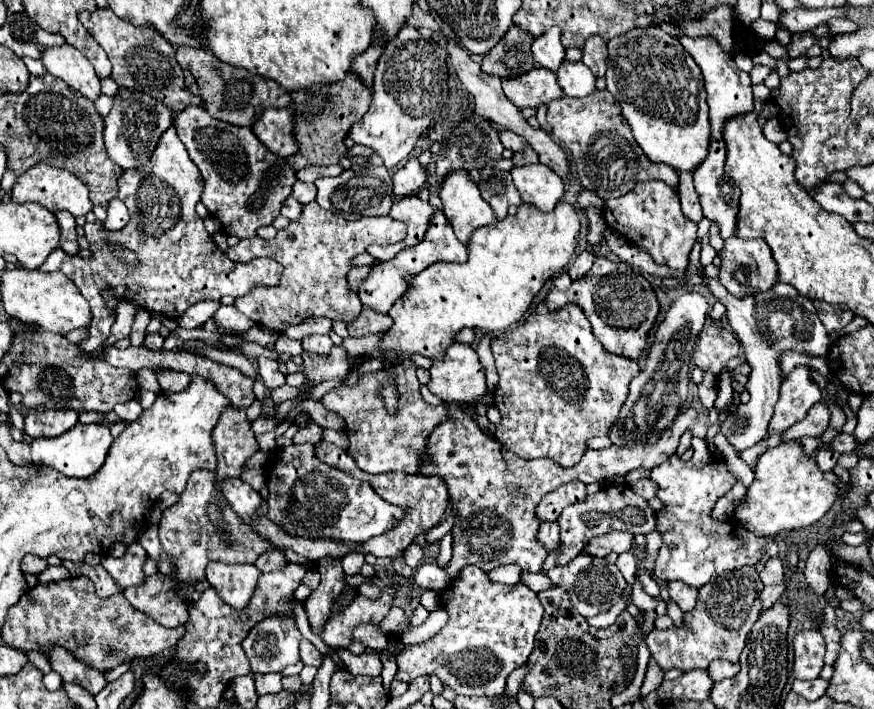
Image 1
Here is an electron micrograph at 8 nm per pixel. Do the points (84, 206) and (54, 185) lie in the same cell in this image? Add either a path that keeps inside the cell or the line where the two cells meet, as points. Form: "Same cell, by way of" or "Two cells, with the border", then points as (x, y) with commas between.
Same cell, by way of (70, 196)

